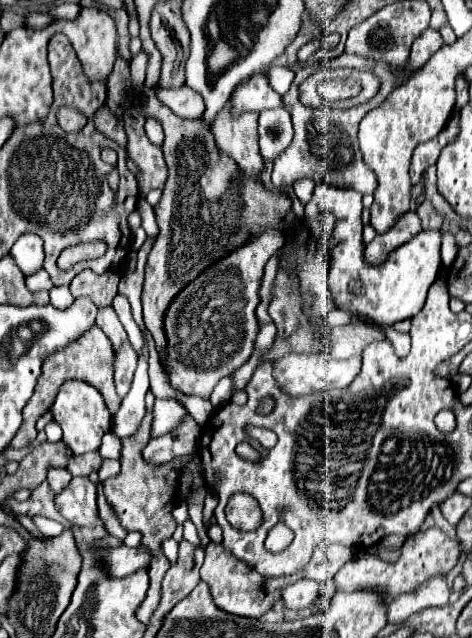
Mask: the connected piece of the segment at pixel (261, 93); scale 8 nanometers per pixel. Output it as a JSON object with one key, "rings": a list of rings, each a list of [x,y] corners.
{"rings":[[[256,73],[242,81],[236,87],[236,93],[232,95],[234,111],[244,113],[244,111],[264,111],[264,109],[274,109],[282,107],[282,97],[272,91],[268,85],[268,73]]]}

